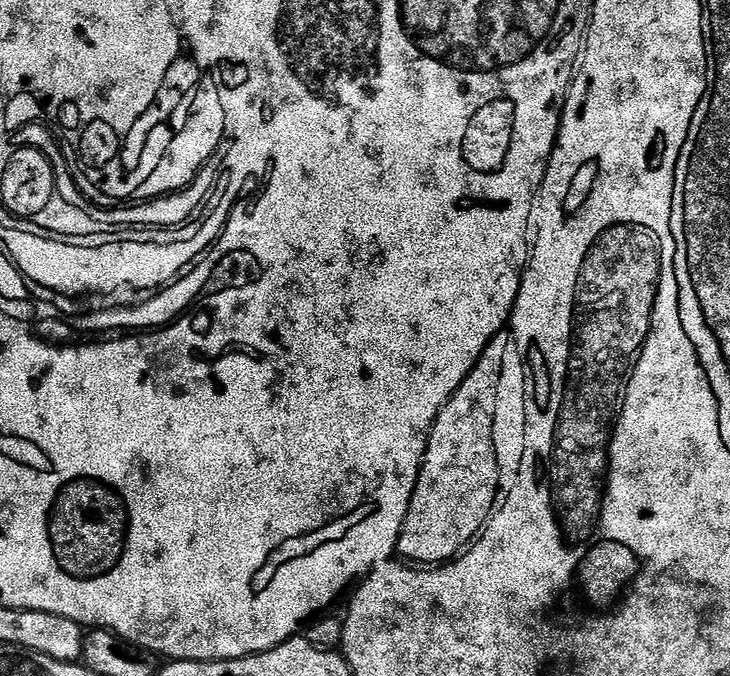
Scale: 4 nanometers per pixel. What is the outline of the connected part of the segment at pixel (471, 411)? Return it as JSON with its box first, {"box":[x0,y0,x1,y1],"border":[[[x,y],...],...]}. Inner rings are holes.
{"box":[398,330,511,560],"border":[[[505,330],[490,340],[474,370],[466,376],[435,420],[410,510],[399,534],[398,545],[408,556],[438,560],[452,554],[474,534],[488,512],[496,480],[490,435],[499,411],[500,384],[503,384],[510,336],[511,333]]]}

